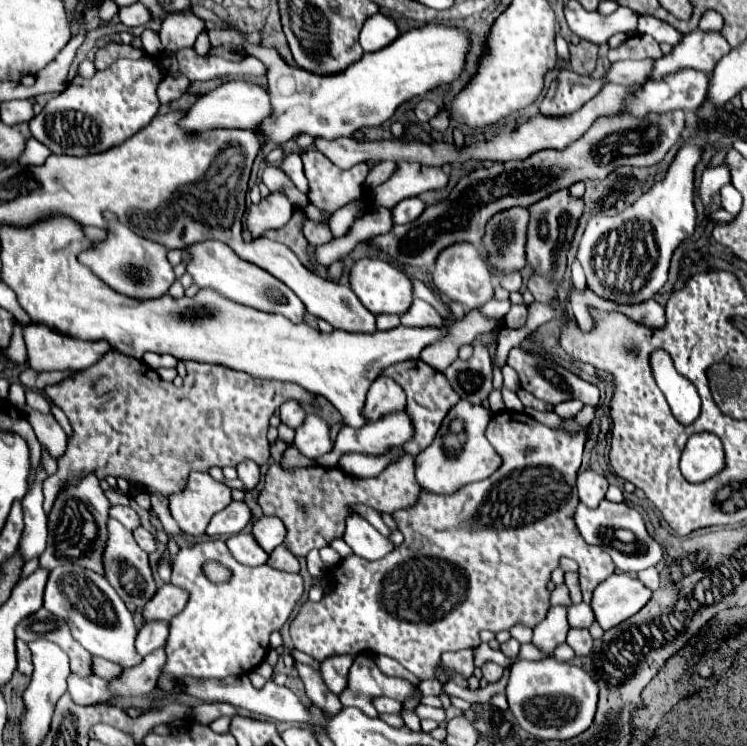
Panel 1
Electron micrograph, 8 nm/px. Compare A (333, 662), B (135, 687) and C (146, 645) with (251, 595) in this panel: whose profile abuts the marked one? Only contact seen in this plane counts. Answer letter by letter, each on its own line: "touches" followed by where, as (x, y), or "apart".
A: apart
B: touches (165, 658)
C: touches (168, 633)

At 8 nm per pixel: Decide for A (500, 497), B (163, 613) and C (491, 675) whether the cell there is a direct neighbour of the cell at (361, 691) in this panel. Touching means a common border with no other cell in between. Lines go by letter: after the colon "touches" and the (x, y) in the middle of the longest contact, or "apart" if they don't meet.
A: touches (364, 654)
B: apart
C: apart

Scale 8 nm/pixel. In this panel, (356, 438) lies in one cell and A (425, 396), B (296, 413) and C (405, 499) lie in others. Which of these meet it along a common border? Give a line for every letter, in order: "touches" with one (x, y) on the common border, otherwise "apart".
A: touches (412, 424)
B: apart
C: touches (326, 466)

